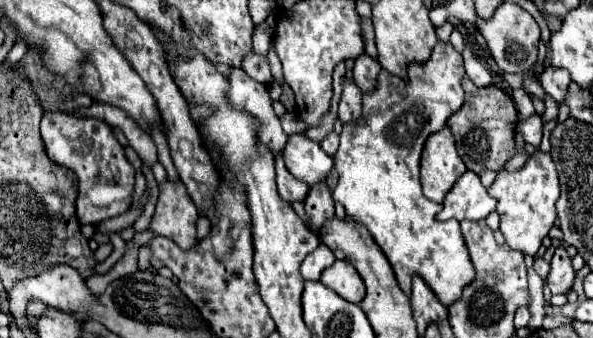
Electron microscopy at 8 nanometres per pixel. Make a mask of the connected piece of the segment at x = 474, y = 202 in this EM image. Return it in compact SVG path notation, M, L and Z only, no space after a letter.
M464 172L444 200L438 220L482 220L496 210L496 202L474 172Z

